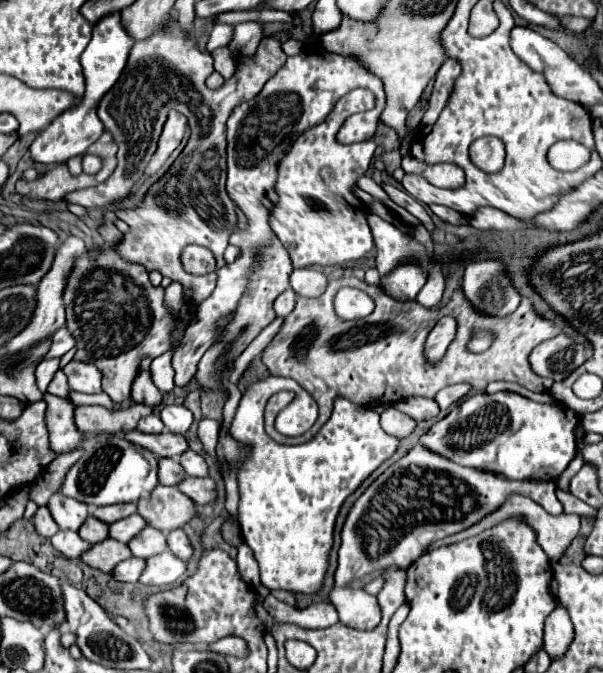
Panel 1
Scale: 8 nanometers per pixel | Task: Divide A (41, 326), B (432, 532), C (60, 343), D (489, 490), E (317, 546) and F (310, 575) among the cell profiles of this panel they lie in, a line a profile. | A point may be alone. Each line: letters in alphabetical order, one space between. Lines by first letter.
A
B D
C
E F

